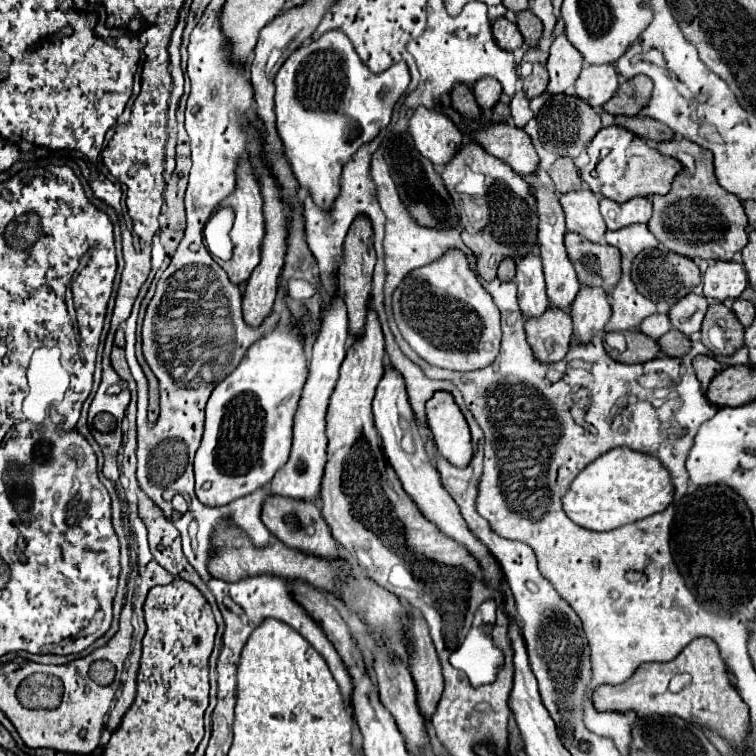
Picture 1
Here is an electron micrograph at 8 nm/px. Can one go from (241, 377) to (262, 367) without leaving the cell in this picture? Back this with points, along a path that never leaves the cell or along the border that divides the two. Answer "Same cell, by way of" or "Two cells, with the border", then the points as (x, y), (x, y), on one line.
Same cell, by way of (251, 370)

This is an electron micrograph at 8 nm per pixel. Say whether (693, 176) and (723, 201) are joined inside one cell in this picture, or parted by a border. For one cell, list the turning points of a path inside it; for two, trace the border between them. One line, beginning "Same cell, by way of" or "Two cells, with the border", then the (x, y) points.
Same cell, by way of (705, 188)

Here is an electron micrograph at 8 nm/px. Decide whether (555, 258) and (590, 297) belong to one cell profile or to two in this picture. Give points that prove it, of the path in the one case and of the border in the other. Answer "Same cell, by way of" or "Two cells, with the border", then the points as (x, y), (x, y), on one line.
Two cells, with the border (568, 310), (569, 307), (573, 304), (576, 294), (578, 294), (578, 292), (580, 291), (581, 285)

